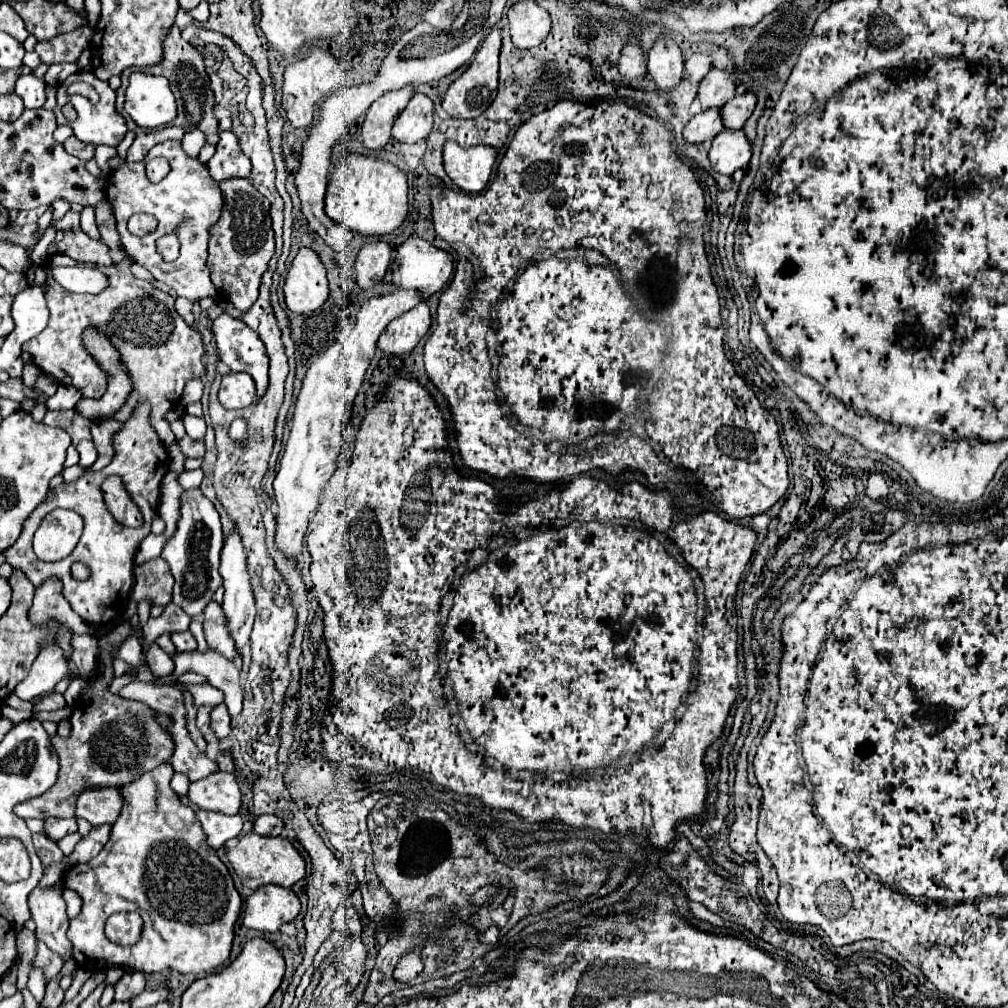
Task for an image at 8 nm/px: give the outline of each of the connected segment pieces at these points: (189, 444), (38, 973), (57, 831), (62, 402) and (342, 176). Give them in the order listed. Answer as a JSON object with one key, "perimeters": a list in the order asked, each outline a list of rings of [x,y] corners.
{"perimeters":[[[[182,438],[182,440],[178,440],[178,446],[186,458],[202,458],[204,456],[204,442],[202,440]]],[[[34,968],[30,972],[30,980],[28,980],[28,990],[32,992],[32,996],[40,1002],[42,996],[44,996],[44,986],[46,986],[46,980],[44,980],[44,974],[40,968]]],[[[46,818],[44,820],[44,826],[46,826],[46,838],[52,838],[54,842],[58,842],[60,838],[64,838],[66,834],[72,834],[78,830],[76,826],[76,820],[70,818],[70,820],[62,820],[62,818]]],[[[58,386],[58,390],[56,390],[56,394],[54,396],[50,396],[48,398],[48,402],[46,402],[46,406],[50,408],[50,410],[62,410],[62,408],[74,408],[76,406],[76,402],[82,398],[82,392],[78,390],[78,388],[74,388],[74,386]]],[[[352,154],[344,164],[336,164],[326,190],[326,214],[346,230],[362,236],[384,236],[402,226],[408,214],[406,174],[390,162],[380,162],[360,154]]]]}

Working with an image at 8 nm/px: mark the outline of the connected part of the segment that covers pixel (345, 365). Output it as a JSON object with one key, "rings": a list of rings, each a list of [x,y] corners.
{"rings":[[[396,288],[392,294],[388,296],[376,296],[376,298],[370,298],[358,312],[358,320],[356,320],[356,326],[354,330],[334,342],[306,372],[306,378],[302,382],[302,388],[300,388],[300,394],[298,394],[298,400],[296,400],[296,406],[294,406],[294,412],[292,412],[292,432],[290,432],[290,438],[286,442],[286,450],[284,450],[284,456],[280,460],[280,470],[274,478],[274,498],[276,498],[276,504],[278,504],[278,512],[276,512],[276,536],[274,536],[274,542],[276,542],[276,548],[292,562],[298,562],[300,554],[302,554],[302,544],[304,544],[304,534],[306,534],[306,528],[308,528],[308,522],[310,518],[316,514],[318,510],[318,504],[320,504],[320,496],[322,496],[322,488],[324,484],[330,480],[330,476],[336,472],[336,458],[338,458],[338,452],[342,448],[342,422],[350,420],[350,412],[352,412],[352,402],[364,382],[364,376],[366,376],[366,370],[370,366],[370,360],[374,356],[374,350],[376,350],[376,342],[378,342],[378,336],[382,334],[382,330],[394,320],[398,318],[400,314],[408,312],[410,308],[414,308],[416,304],[420,304],[422,300],[418,298],[418,290],[402,290],[402,288]]]}

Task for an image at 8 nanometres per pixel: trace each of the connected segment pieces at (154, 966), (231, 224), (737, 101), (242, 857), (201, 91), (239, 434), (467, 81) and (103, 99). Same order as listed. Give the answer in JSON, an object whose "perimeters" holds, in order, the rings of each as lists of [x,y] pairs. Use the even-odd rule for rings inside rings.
{"perimeters":[[[[162,764],[122,788],[124,808],[120,812],[120,818],[112,826],[110,838],[114,838],[114,842],[108,850],[108,856],[104,858],[102,864],[78,872],[80,888],[74,890],[90,892],[84,896],[92,896],[92,898],[82,898],[84,900],[82,912],[70,922],[70,930],[68,930],[74,960],[78,962],[78,966],[90,970],[104,970],[106,966],[126,966],[126,968],[140,970],[144,974],[156,974],[164,970],[186,974],[186,972],[212,972],[218,966],[222,966],[230,956],[230,948],[234,940],[234,922],[240,914],[242,898],[234,888],[232,876],[228,874],[224,862],[216,856],[214,850],[210,850],[210,846],[204,848],[202,826],[198,826],[198,818],[194,810],[184,806],[174,794],[174,790],[170,788],[172,774],[174,768],[170,764]],[[152,900],[158,900],[160,920],[164,916],[164,936],[154,930],[156,908]],[[166,906],[174,906],[174,916],[166,916]],[[122,910],[138,912],[144,920],[142,940],[130,948],[112,944],[104,934],[106,918]]],[[[230,178],[220,182],[224,208],[218,222],[210,228],[208,268],[222,300],[246,312],[258,298],[262,274],[274,256],[274,230],[270,228],[270,202],[246,180]]],[[[744,92],[740,96],[734,96],[726,106],[722,106],[722,120],[726,128],[740,130],[744,122],[750,118],[750,114],[756,108],[756,94],[754,92]]],[[[248,832],[240,838],[240,842],[234,848],[226,850],[226,858],[230,860],[234,872],[240,876],[242,886],[256,890],[264,884],[278,884],[282,888],[292,888],[298,880],[306,874],[306,862],[300,856],[300,852],[282,836],[276,838],[264,838],[256,832]]],[[[172,26],[170,34],[164,42],[164,60],[158,66],[150,66],[142,72],[152,74],[152,76],[166,76],[170,80],[172,92],[174,92],[176,102],[178,102],[178,116],[172,122],[174,126],[182,126],[186,132],[198,128],[206,134],[208,144],[218,142],[218,120],[214,116],[214,94],[210,88],[210,78],[204,70],[204,60],[192,44],[182,40],[180,30],[176,26]]],[[[238,418],[238,420],[232,422],[232,426],[230,426],[230,436],[232,436],[234,440],[238,440],[238,442],[244,442],[244,440],[246,440],[246,422],[244,422],[242,418]]],[[[494,28],[486,40],[482,42],[480,50],[476,52],[476,58],[472,60],[472,64],[468,66],[468,70],[456,78],[444,100],[442,100],[442,108],[448,112],[450,118],[478,118],[496,98],[496,90],[498,90],[498,56],[500,56],[500,46],[502,46],[502,38],[500,38],[500,30]]],[[[84,72],[84,74],[72,74],[66,78],[66,82],[62,82],[58,86],[58,106],[54,108],[56,112],[56,118],[58,118],[58,124],[68,124],[72,126],[74,130],[74,136],[86,144],[94,144],[94,146],[100,146],[100,144],[106,144],[106,146],[118,146],[126,134],[126,120],[120,116],[120,112],[116,110],[114,106],[116,102],[116,92],[108,86],[108,82],[102,82],[98,80],[92,72]],[[74,82],[88,82],[96,88],[96,92],[100,94],[100,102],[98,104],[92,104],[88,98],[80,96],[80,94],[66,94],[68,86],[74,84]],[[70,104],[74,110],[76,110],[76,120],[68,120],[64,114],[62,114],[62,108]]]]}

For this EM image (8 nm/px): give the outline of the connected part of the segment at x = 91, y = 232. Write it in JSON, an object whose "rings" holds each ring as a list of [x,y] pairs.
{"rings":[[[86,206],[82,210],[82,230],[90,236],[90,238],[100,238],[98,236],[98,228],[96,228],[96,220],[94,220],[94,208]]]}

